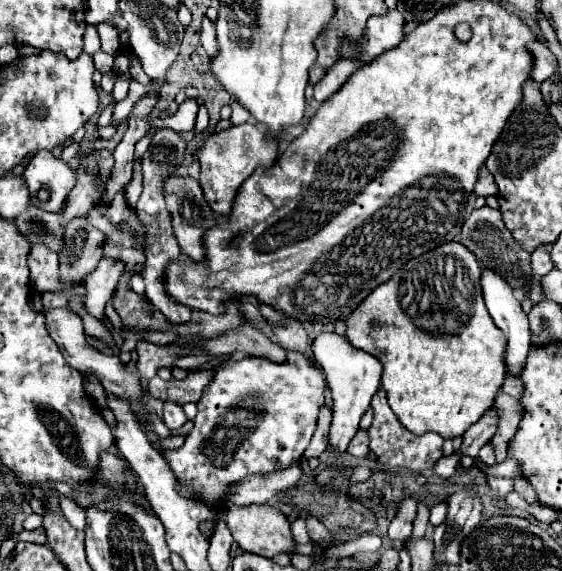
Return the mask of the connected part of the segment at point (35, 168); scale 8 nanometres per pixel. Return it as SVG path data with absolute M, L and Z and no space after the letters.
M38 152L28 168L24 170L24 180L30 188L30 202L46 212L60 214L68 192L76 186L74 170L50 152Z

